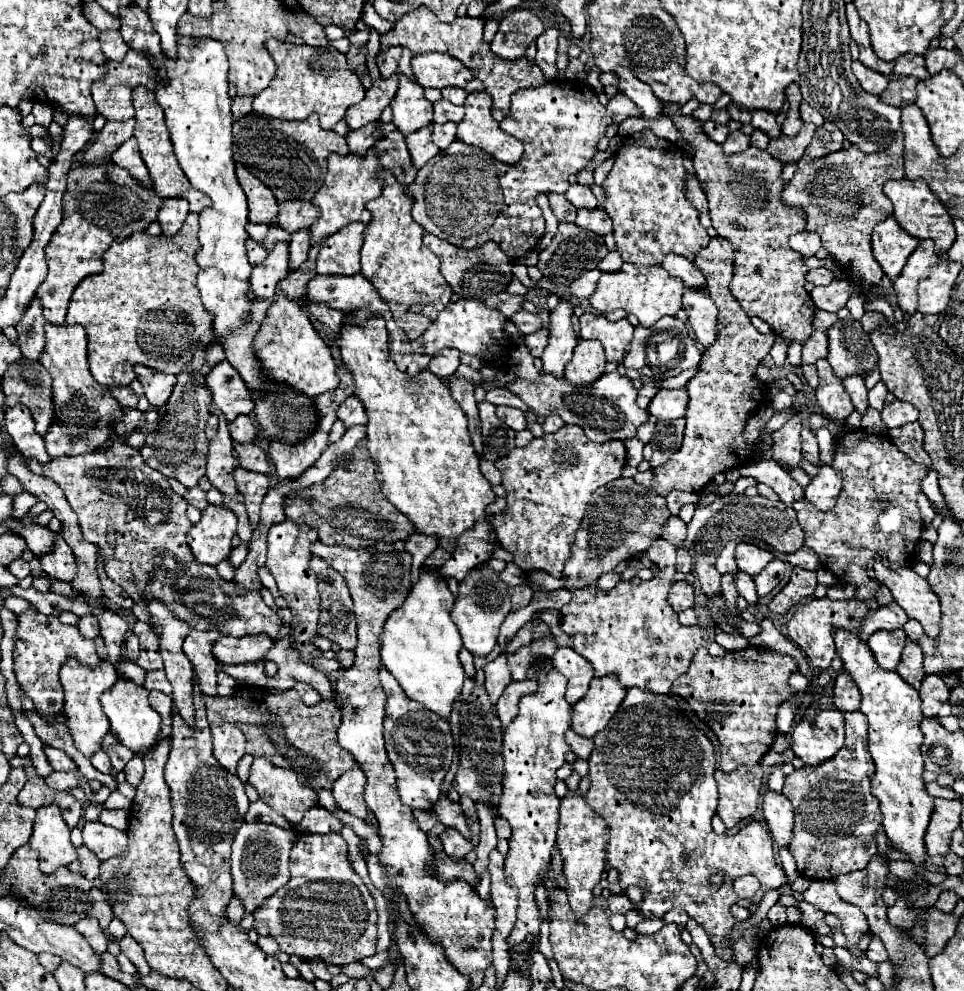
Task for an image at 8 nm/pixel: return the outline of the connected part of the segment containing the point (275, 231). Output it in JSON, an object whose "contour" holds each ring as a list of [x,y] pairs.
{"contour":[[[272,226],[272,228],[270,228],[270,232],[268,232],[268,236],[264,238],[264,244],[262,244],[262,246],[268,250],[268,248],[272,248],[272,244],[274,244],[276,240],[290,240],[290,236],[288,236],[282,228]]]}

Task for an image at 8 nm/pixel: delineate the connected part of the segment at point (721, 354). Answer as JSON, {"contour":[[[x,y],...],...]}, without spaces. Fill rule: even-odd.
{"contour":[[[716,236],[696,254],[694,262],[704,272],[710,296],[718,306],[718,334],[716,342],[702,352],[700,370],[686,386],[690,402],[685,414],[682,448],[676,452],[676,458],[634,476],[638,484],[660,496],[668,496],[672,490],[698,494],[712,482],[716,472],[728,472],[754,462],[756,446],[744,440],[744,428],[748,418],[768,402],[768,388],[756,378],[756,368],[770,352],[774,336],[760,334],[752,326],[744,308],[728,288],[734,272],[734,246],[726,238]]]}

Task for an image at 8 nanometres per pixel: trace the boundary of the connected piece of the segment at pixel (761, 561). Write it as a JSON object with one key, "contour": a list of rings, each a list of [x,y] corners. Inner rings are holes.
{"contour":[[[738,544],[736,546],[736,564],[738,564],[738,570],[750,574],[750,576],[756,576],[760,570],[764,570],[764,566],[774,558],[772,552],[764,550],[764,548],[758,548],[754,544]]]}

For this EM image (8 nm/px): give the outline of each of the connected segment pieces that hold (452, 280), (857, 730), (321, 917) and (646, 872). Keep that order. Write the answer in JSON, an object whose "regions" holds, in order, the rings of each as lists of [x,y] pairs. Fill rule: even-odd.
{"regions":[[[[424,234],[424,244],[440,258],[440,272],[446,278],[446,282],[452,286],[452,290],[456,294],[460,294],[462,298],[472,298],[472,300],[486,300],[492,294],[498,294],[502,290],[508,288],[508,284],[512,282],[514,274],[514,262],[504,254],[504,250],[494,244],[494,242],[486,242],[484,246],[476,248],[476,250],[460,250],[456,246],[452,246],[450,242],[444,242],[442,238],[434,236],[434,234]]],[[[844,712],[846,722],[846,744],[844,748],[824,764],[802,766],[786,776],[784,796],[794,806],[794,836],[790,842],[790,852],[796,860],[798,872],[810,880],[832,880],[840,874],[850,874],[854,870],[866,868],[868,860],[878,854],[876,848],[876,828],[880,828],[880,806],[876,796],[870,792],[870,776],[874,772],[872,756],[866,746],[868,738],[868,720],[862,712]]],[[[338,832],[300,834],[290,852],[290,874],[292,874],[290,880],[254,910],[256,918],[254,928],[258,930],[260,936],[276,938],[280,950],[286,954],[296,954],[306,960],[320,958],[326,964],[336,964],[336,966],[360,962],[362,958],[376,954],[376,942],[378,942],[376,902],[370,890],[366,888],[366,884],[362,882],[362,878],[354,872],[352,862],[348,858],[348,844]]],[[[628,688],[624,702],[608,722],[608,728],[594,736],[594,750],[590,754],[590,790],[586,794],[586,804],[602,816],[610,826],[610,840],[606,848],[606,860],[612,868],[620,872],[620,888],[626,890],[630,884],[638,882],[644,890],[644,902],[634,908],[642,910],[646,918],[662,918],[670,908],[680,902],[680,908],[688,912],[710,936],[716,946],[716,954],[724,960],[732,960],[732,950],[722,948],[722,938],[736,924],[730,914],[730,906],[752,906],[758,904],[766,890],[780,888],[786,884],[786,874],[774,858],[774,846],[768,828],[750,820],[736,836],[718,836],[712,830],[712,816],[718,808],[718,788],[714,780],[716,770],[716,750],[712,740],[694,726],[694,722],[678,708],[672,694],[654,694],[644,688]],[[712,874],[724,874],[722,886],[712,886]],[[754,874],[760,880],[758,898],[742,900],[736,896],[732,882],[738,876]]]]}

